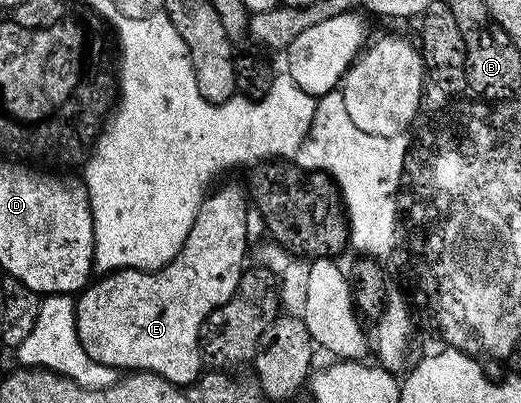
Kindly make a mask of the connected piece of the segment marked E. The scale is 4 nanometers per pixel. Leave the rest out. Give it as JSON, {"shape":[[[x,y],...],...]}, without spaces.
{"shape":[[[235,183],[214,191],[204,198],[193,221],[193,229],[189,229],[189,237],[173,261],[158,271],[112,271],[104,274],[75,299],[77,337],[93,361],[116,369],[124,367],[122,370],[127,373],[151,371],[176,385],[194,384],[200,378],[199,335],[203,332],[203,322],[209,313],[213,313],[213,309],[225,305],[225,301],[233,297],[245,270],[243,258],[249,250],[245,229],[249,210],[248,192],[244,188],[242,191]]]}

